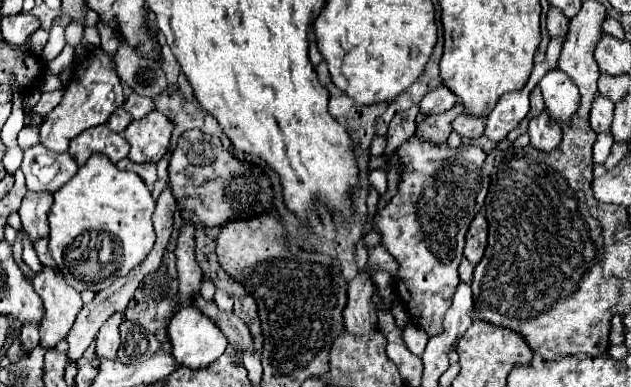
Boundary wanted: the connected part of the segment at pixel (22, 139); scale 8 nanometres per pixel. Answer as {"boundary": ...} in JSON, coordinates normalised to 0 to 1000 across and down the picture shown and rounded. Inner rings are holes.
{"boundary":[[[41,326],[41,331],[29,346],[29,372],[32,372],[35,388],[44,382],[44,377],[51,377],[51,372],[60,372],[60,367],[63,367],[63,341],[60,341],[57,326]]]}

